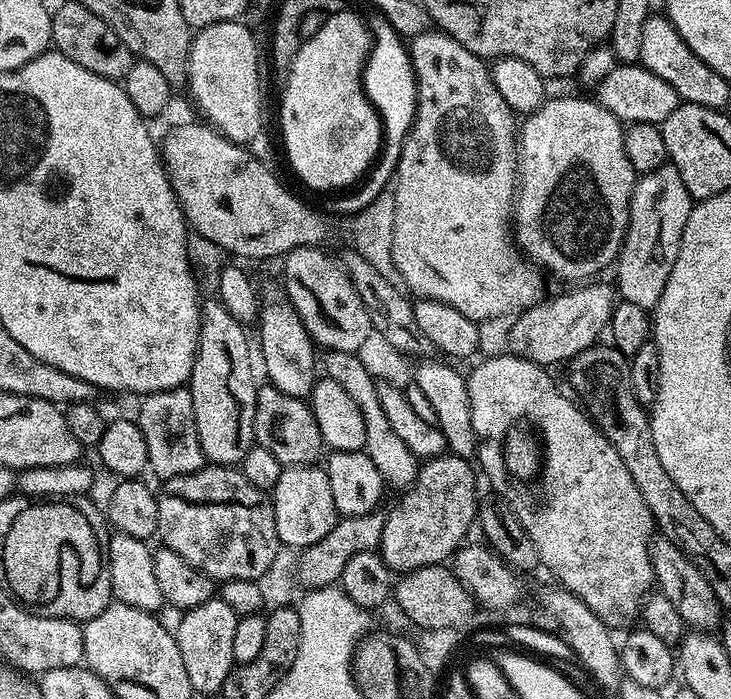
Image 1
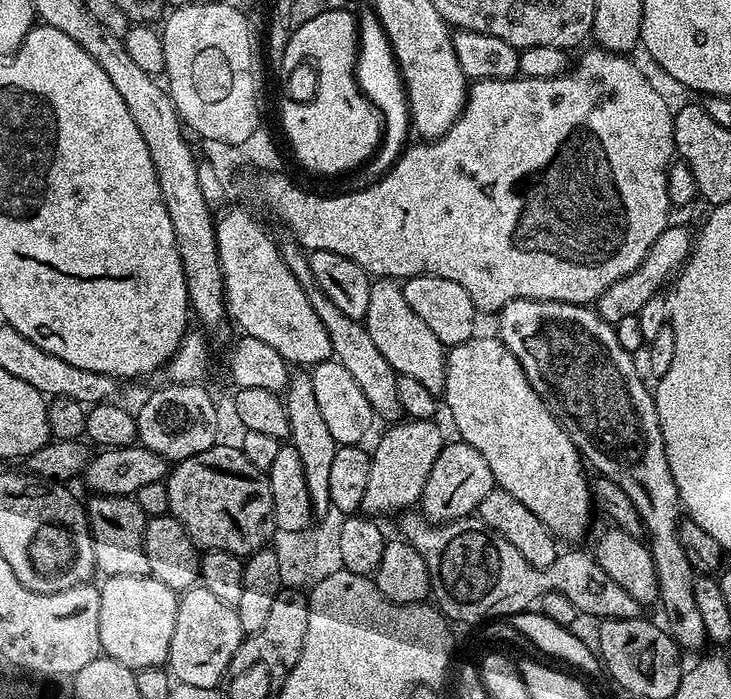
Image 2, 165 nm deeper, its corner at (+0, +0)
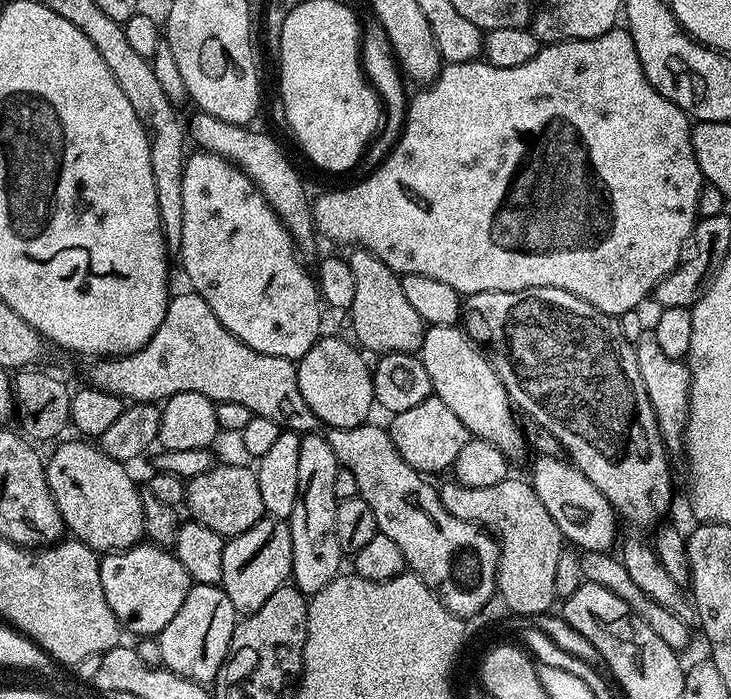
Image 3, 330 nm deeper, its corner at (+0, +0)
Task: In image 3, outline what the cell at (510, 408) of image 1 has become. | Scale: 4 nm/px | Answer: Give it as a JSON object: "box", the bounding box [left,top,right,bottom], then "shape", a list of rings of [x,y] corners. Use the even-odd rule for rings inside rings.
{"box":[418,327,526,458],"shape":[[[429,327],[425,331],[424,341],[420,347],[418,357],[430,376],[435,396],[442,398],[442,402],[446,402],[446,406],[450,406],[450,410],[454,410],[454,414],[458,414],[458,418],[468,427],[469,433],[475,439],[485,440],[494,446],[498,446],[498,450],[502,450],[504,455],[509,458],[515,458],[520,451],[525,451],[526,441],[524,433],[518,420],[516,424],[517,413],[514,411],[514,405],[512,399],[508,396],[506,386],[498,378],[491,359],[469,338],[468,333],[464,331],[463,327]]]}

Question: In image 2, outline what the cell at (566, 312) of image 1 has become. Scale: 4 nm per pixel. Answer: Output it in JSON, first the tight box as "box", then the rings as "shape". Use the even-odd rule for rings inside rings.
{"box":[594,223,693,326],"shape":[[[673,223],[666,230],[662,230],[662,234],[654,238],[654,246],[648,251],[648,257],[637,268],[630,270],[630,274],[614,282],[614,286],[610,286],[595,300],[594,307],[600,317],[606,323],[615,326],[618,322],[622,322],[622,318],[639,316],[642,306],[646,306],[650,298],[657,296],[661,291],[660,287],[664,283],[667,285],[683,268],[684,263],[688,261],[688,254],[692,250],[693,243],[693,233],[691,231],[688,233],[680,224]]]}

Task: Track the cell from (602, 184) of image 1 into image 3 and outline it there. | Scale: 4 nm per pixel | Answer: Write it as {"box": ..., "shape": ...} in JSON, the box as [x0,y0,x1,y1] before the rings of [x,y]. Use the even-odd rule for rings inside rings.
{"box":[311,26,706,318],"shape":[[[617,26],[611,28],[606,34],[589,40],[557,40],[545,43],[541,47],[539,54],[534,58],[530,58],[530,62],[526,62],[526,66],[503,68],[502,66],[487,63],[480,58],[470,62],[444,64],[440,73],[436,75],[435,80],[431,84],[421,87],[419,91],[420,93],[413,100],[411,97],[407,101],[406,119],[402,125],[400,138],[389,152],[388,157],[376,168],[371,169],[367,173],[368,177],[365,180],[360,180],[357,184],[350,185],[349,188],[336,188],[333,192],[328,192],[325,196],[318,197],[317,200],[315,197],[314,203],[311,205],[312,217],[315,220],[315,229],[323,239],[325,236],[326,239],[333,240],[336,244],[352,244],[348,246],[365,248],[370,254],[374,254],[382,262],[386,262],[386,266],[390,266],[390,270],[394,270],[400,276],[426,274],[426,278],[435,278],[438,282],[446,282],[446,286],[450,286],[450,290],[459,292],[461,297],[464,298],[474,294],[482,294],[483,292],[517,292],[527,288],[557,288],[558,290],[566,290],[570,294],[590,302],[590,306],[594,306],[600,312],[606,313],[607,316],[617,318],[627,312],[637,311],[641,307],[639,304],[647,296],[649,299],[655,293],[658,282],[662,282],[662,278],[669,276],[680,265],[684,249],[687,248],[688,241],[692,238],[692,231],[696,229],[698,194],[704,189],[706,181],[704,175],[700,172],[698,158],[694,158],[690,117],[681,108],[674,106],[674,102],[662,98],[662,94],[658,94],[658,90],[654,90],[654,86],[650,86],[650,82],[642,70],[642,62],[638,62],[638,50],[634,46],[634,38],[628,32],[627,27]]]}

